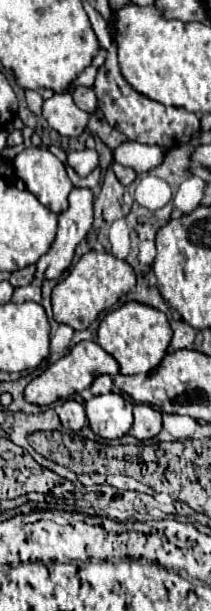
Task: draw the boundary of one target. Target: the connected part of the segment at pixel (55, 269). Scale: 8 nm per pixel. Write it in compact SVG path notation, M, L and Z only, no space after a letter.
M73 189L69 195L69 209L59 213L57 237L51 249L37 261L35 279L59 279L71 265L75 247L87 237L93 223L93 193L89 189Z

